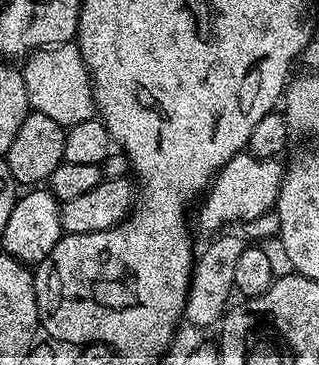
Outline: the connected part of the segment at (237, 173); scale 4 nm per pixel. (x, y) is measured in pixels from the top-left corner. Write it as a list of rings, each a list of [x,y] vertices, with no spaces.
[[[248,153],[231,157],[231,161],[227,161],[227,165],[221,167],[220,173],[214,177],[208,191],[200,200],[201,212],[198,213],[197,219],[201,222],[202,229],[213,231],[209,233],[217,233],[222,230],[221,223],[237,223],[240,219],[257,219],[260,215],[267,214],[268,211],[270,214],[277,206],[281,183],[285,179],[286,168],[282,164],[280,167],[279,164],[277,159],[260,159]]]

